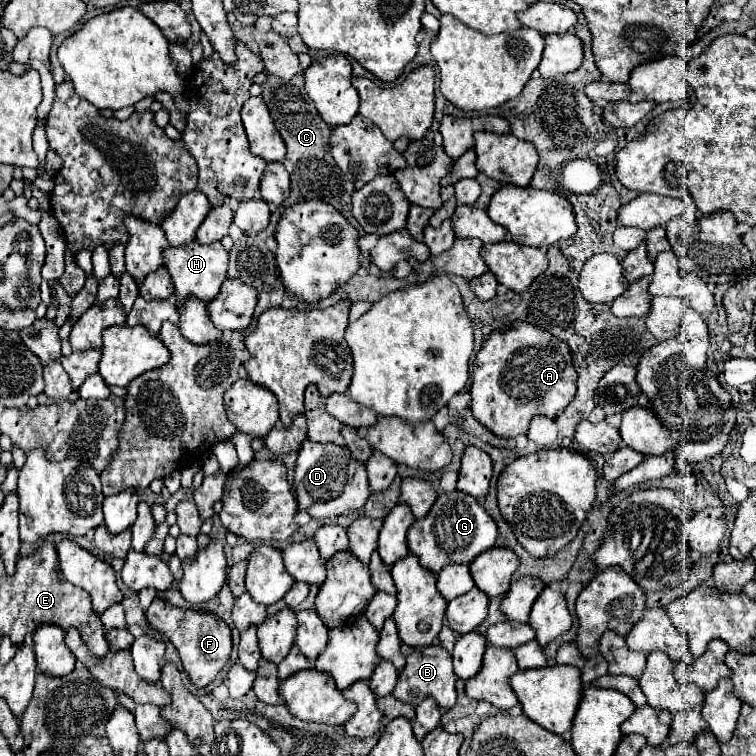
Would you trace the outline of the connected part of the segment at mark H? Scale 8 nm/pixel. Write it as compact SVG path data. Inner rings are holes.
M192 240L192 242L182 244L182 246L168 246L164 250L164 264L172 276L174 296L178 298L178 302L190 294L198 296L204 302L210 302L218 294L222 282L226 280L228 252L224 250L224 246L220 242L200 244L198 240Z

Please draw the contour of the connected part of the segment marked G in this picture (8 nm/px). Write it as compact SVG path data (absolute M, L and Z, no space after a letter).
M454 490L440 494L424 518L414 520L408 528L408 548L418 556L424 568L440 572L448 564L470 564L474 556L494 546L498 526L486 508L470 494Z

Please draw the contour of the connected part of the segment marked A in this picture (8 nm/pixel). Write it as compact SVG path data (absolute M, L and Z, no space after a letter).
M516 322L506 330L494 330L484 340L480 352L476 354L474 366L472 366L472 414L476 420L480 420L486 428L496 432L504 438L516 438L518 434L528 432L528 424L536 414L544 414L550 418L556 418L574 398L576 394L576 380L578 374L572 366L572 352L568 344L550 332L542 330L536 324L530 322Z

